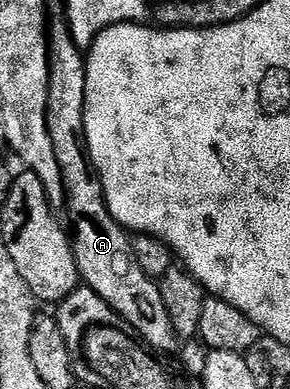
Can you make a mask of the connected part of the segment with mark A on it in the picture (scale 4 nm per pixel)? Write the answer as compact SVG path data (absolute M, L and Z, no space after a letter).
M53 16L48 27L48 62L50 95L46 123L50 143L54 143L54 159L58 159L58 167L62 171L66 210L68 209L69 215L72 216L72 248L76 251L76 266L83 284L94 290L149 350L160 355L172 352L175 354L178 338L174 331L174 323L170 323L166 303L162 303L159 284L148 277L146 271L142 271L142 267L138 267L129 230L121 227L114 215L110 215L100 177L88 159L88 144L84 130L88 63L85 50L72 40L72 33L63 16Z

